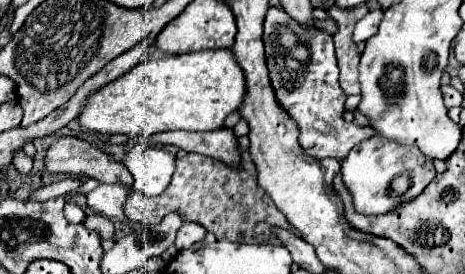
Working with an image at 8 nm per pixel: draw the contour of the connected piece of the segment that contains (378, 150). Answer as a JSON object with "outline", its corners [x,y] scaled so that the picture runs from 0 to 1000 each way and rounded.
{"outline":[[[806,485],[798,507],[772,522],[742,588],[733,588],[733,639],[759,719],[763,770],[781,785],[824,785],[837,777],[849,748],[910,704],[910,690],[940,631],[931,580],[914,573],[897,536],[862,529]]]}

